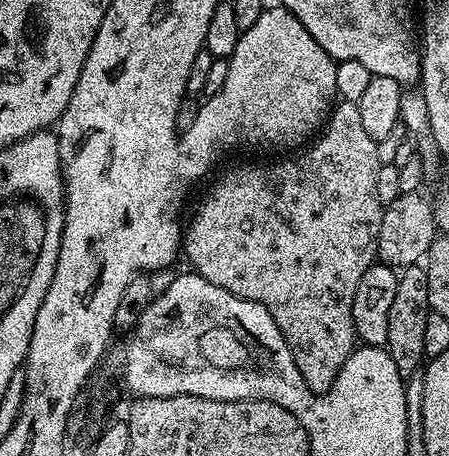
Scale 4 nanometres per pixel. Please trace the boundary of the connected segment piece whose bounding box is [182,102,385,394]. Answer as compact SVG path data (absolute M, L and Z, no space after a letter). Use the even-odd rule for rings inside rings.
M337 103L326 121L322 135L304 151L296 154L301 156L296 156L293 160L280 160L277 164L268 165L248 164L245 168L232 168L225 176L218 177L216 185L205 194L204 201L197 206L192 221L189 224L187 221L186 231L182 236L182 256L192 263L191 271L206 278L206 282L214 282L214 286L222 286L222 290L238 298L246 298L250 302L266 306L270 318L274 318L278 330L282 330L282 338L286 338L290 354L294 354L294 366L298 366L306 386L319 394L328 392L330 386L334 386L338 370L342 370L346 358L350 358L353 348L357 347L358 337L352 317L354 294L358 291L358 282L362 282L362 274L366 274L371 264L377 263L379 226L382 224L385 205L381 204L378 198L378 170L381 166L378 141L370 138L370 134L366 134L365 128L362 127L359 104Z

